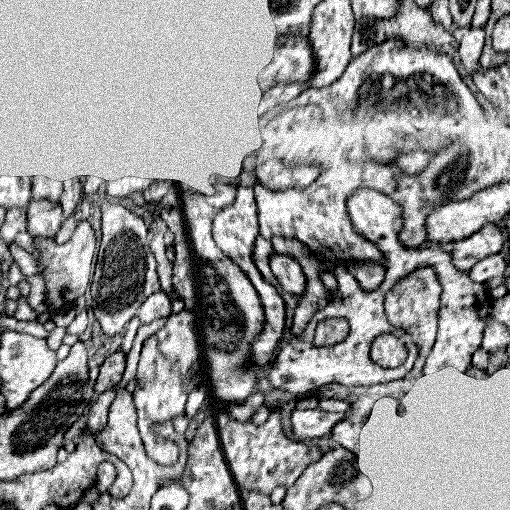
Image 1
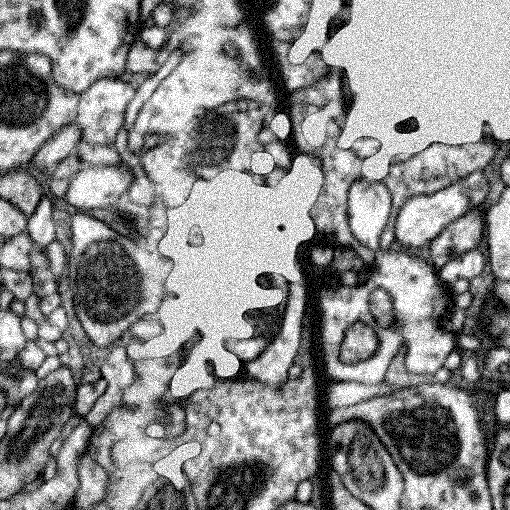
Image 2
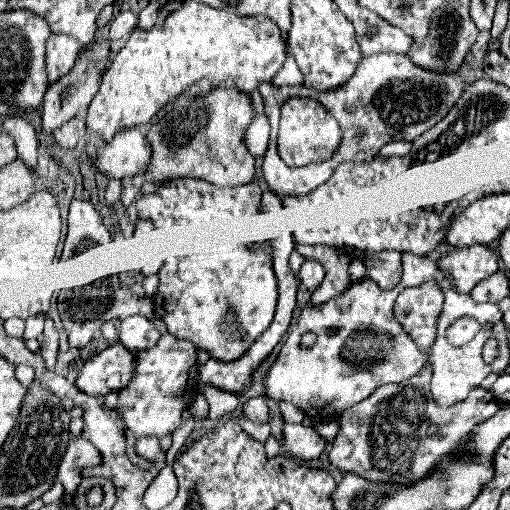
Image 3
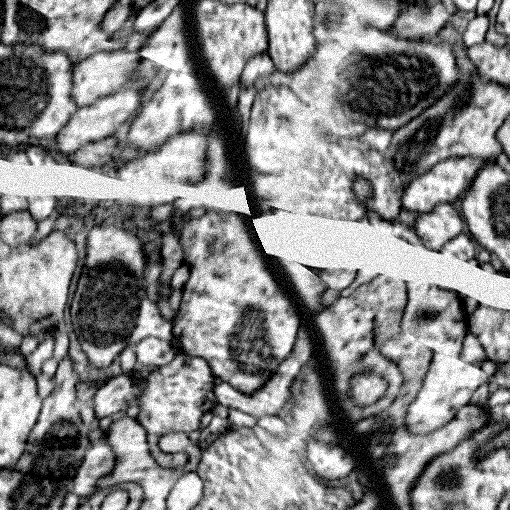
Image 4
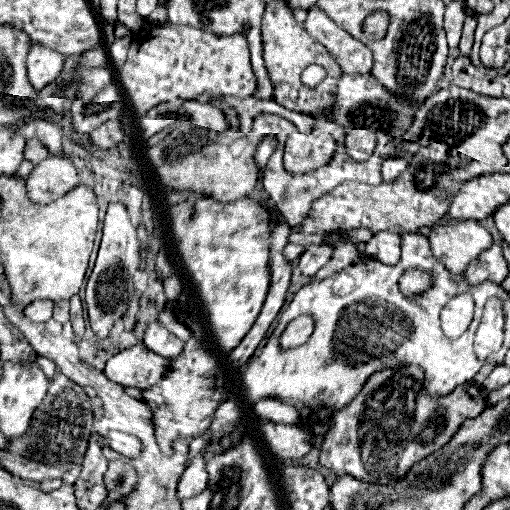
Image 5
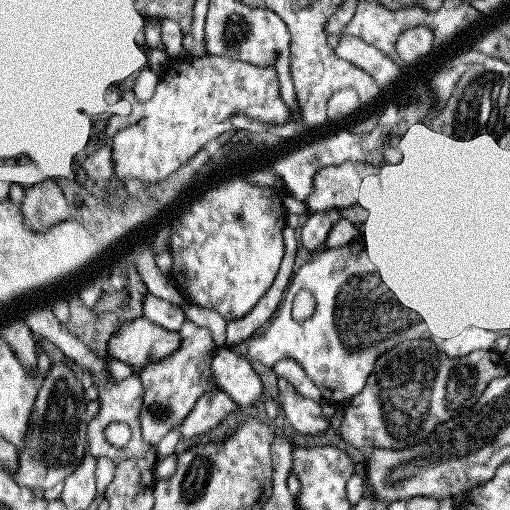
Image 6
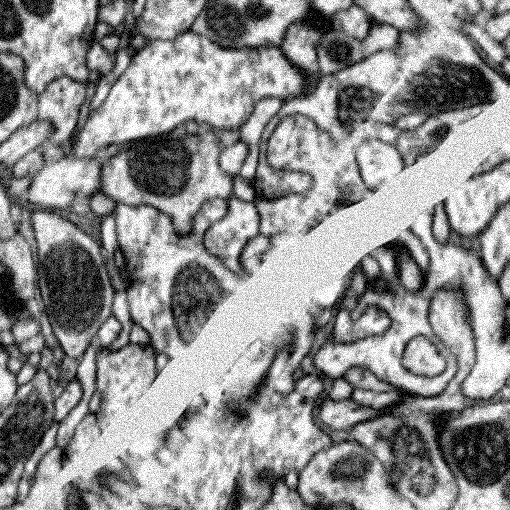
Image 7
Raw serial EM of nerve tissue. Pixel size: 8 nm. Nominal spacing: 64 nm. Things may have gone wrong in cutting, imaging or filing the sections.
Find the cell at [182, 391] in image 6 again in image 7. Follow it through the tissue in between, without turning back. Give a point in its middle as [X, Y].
[126, 379]

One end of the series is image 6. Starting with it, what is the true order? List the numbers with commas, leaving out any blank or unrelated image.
6, 5, 3, 4, 1, 7, 2

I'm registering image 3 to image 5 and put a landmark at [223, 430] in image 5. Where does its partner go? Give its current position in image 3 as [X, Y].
[190, 437]

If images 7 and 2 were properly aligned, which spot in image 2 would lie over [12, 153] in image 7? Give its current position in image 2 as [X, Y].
[56, 152]

